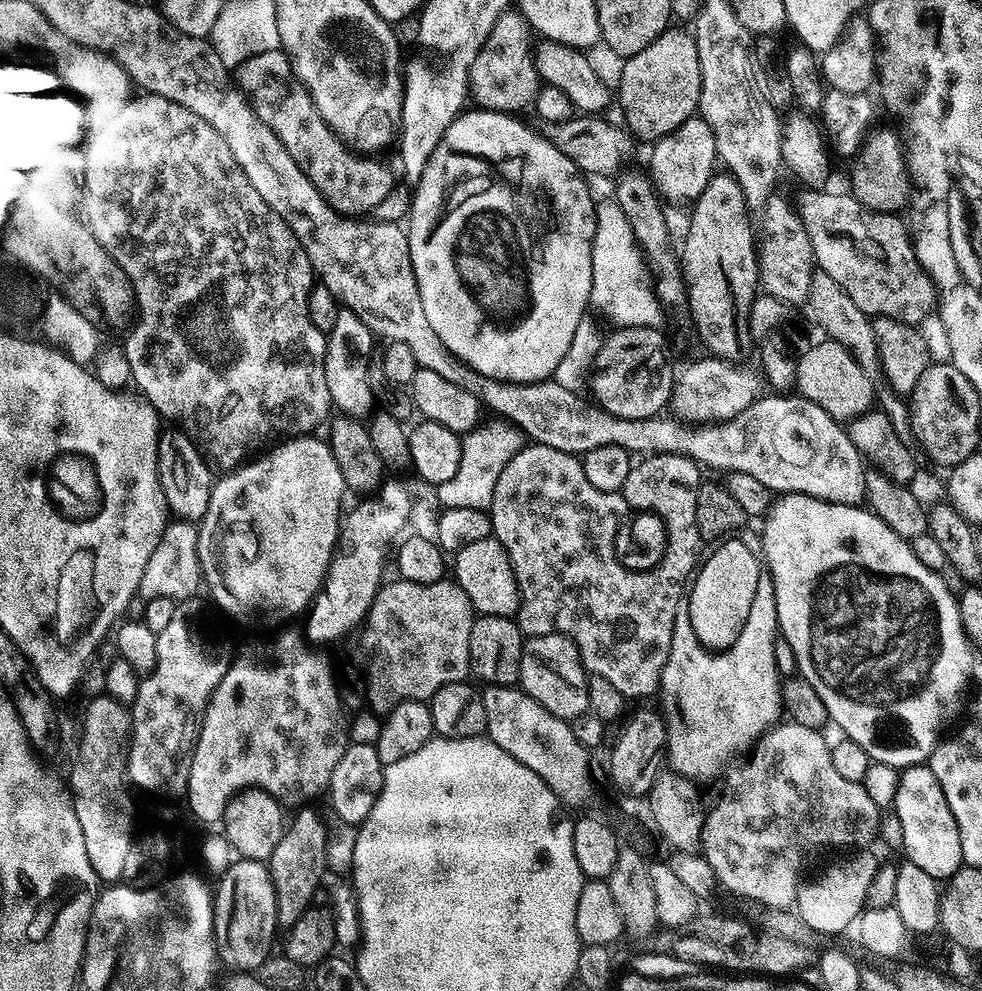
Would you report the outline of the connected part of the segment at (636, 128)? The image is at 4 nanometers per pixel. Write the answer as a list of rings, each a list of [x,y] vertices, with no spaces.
[[[691,31],[663,32],[646,50],[627,57],[620,72],[620,108],[624,111],[627,131],[640,140],[655,142],[670,134],[682,122],[697,115],[700,107],[700,67],[698,66],[698,46]]]

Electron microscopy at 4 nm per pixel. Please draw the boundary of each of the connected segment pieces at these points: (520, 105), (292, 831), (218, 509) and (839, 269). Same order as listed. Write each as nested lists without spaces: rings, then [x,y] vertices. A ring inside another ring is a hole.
[[[505,11],[504,15],[494,22],[494,30],[486,38],[484,48],[474,58],[468,75],[468,91],[473,101],[477,100],[481,109],[490,112],[520,114],[524,107],[535,101],[542,81],[536,71],[533,49],[528,48],[527,36],[530,29],[524,17],[515,11]]]
[[[312,806],[299,809],[296,817],[291,817],[285,827],[278,846],[274,846],[274,854],[266,861],[268,873],[274,882],[276,895],[276,923],[281,929],[291,930],[300,921],[302,914],[312,905],[312,895],[316,887],[322,884],[326,876],[325,858],[329,829],[320,821]]]
[[[309,434],[285,439],[273,447],[277,447],[273,452],[265,451],[221,475],[224,477],[221,480],[219,477],[212,485],[210,506],[204,519],[199,521],[200,536],[196,533],[195,523],[169,523],[158,546],[154,546],[154,554],[150,554],[150,562],[146,562],[146,570],[142,570],[139,595],[145,601],[154,598],[170,598],[175,602],[193,599],[199,593],[196,591],[200,588],[201,568],[216,599],[215,607],[240,620],[253,616],[256,620],[276,624],[300,611],[303,613],[320,591],[337,551],[342,536],[340,499],[346,496],[342,470],[338,470],[338,462],[334,462],[331,443],[324,441],[323,444],[316,438]]]
[[[805,187],[804,192],[800,192],[796,197],[791,197],[790,203],[795,211],[796,217],[806,226],[806,234],[810,238],[810,246],[812,247],[812,259],[815,267],[821,272],[830,274],[830,278],[834,278],[834,282],[838,282],[838,286],[842,286],[842,290],[846,290],[846,294],[850,294],[850,299],[853,300],[854,306],[858,306],[858,310],[865,312],[869,318],[878,316],[888,316],[892,320],[897,320],[903,324],[920,326],[920,323],[927,318],[928,315],[933,315],[934,309],[937,307],[936,288],[932,285],[932,279],[924,272],[924,268],[918,262],[916,251],[912,245],[912,237],[910,228],[907,223],[904,224],[899,219],[899,215],[890,212],[875,212],[866,206],[862,206],[862,202],[858,202],[856,197],[851,194],[843,196],[840,192],[828,192],[829,190],[817,190],[815,188]]]

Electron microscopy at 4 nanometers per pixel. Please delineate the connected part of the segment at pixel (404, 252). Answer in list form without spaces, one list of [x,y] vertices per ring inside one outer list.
[[[163,16],[160,20],[160,28],[164,28],[164,32],[168,32],[168,36],[172,36],[172,48],[176,48],[176,52],[168,52],[168,56],[176,56],[176,64],[168,64],[168,68],[172,68],[172,72],[176,72],[176,96],[172,96],[172,102],[178,102],[182,106],[186,106],[188,110],[194,110],[194,114],[198,114],[198,116],[210,126],[214,126],[214,130],[226,142],[226,146],[230,146],[230,152],[234,154],[234,158],[238,162],[240,169],[242,169],[242,171],[246,174],[246,178],[250,178],[250,184],[254,186],[254,190],[258,190],[258,194],[262,194],[262,200],[269,204],[279,216],[284,217],[288,227],[291,228],[293,234],[295,234],[300,240],[300,244],[306,250],[306,254],[312,263],[313,273],[315,273],[318,277],[319,283],[322,287],[326,290],[330,290],[332,297],[343,305],[345,309],[353,311],[354,314],[356,314],[377,337],[381,338],[381,336],[385,336],[388,340],[397,340],[395,342],[397,345],[408,348],[410,350],[410,354],[414,354],[414,358],[416,359],[419,367],[425,368],[426,370],[434,370],[434,374],[438,374],[440,377],[446,378],[446,382],[454,382],[454,386],[462,386],[462,390],[468,391],[469,394],[474,394],[474,398],[478,398],[481,405],[484,405],[487,409],[489,407],[492,411],[496,412],[494,414],[497,417],[503,418],[505,421],[515,424],[531,441],[534,441],[537,444],[545,444],[546,446],[555,448],[555,450],[562,450],[573,454],[583,454],[589,452],[590,450],[594,450],[597,446],[608,446],[613,444],[614,446],[622,446],[625,450],[633,454],[677,452],[679,456],[689,456],[691,460],[696,461],[697,464],[703,466],[705,469],[724,468],[723,470],[727,473],[745,472],[746,474],[750,474],[752,477],[758,478],[758,482],[762,482],[762,486],[766,486],[774,494],[797,492],[798,494],[806,494],[807,496],[813,496],[819,500],[825,500],[828,504],[854,504],[860,506],[865,503],[867,482],[866,461],[864,457],[861,456],[860,451],[854,446],[854,442],[848,437],[845,425],[837,422],[837,420],[828,414],[826,410],[822,409],[822,407],[818,405],[815,405],[814,402],[808,401],[806,397],[802,395],[767,394],[768,396],[764,397],[761,395],[759,398],[753,400],[752,404],[749,405],[748,408],[741,410],[736,417],[732,417],[729,420],[722,421],[720,423],[713,423],[711,426],[692,427],[684,425],[683,423],[680,423],[672,418],[669,418],[670,420],[664,420],[665,418],[653,418],[650,420],[627,420],[626,418],[618,418],[614,414],[607,412],[604,408],[597,406],[591,399],[589,399],[589,401],[583,400],[585,397],[581,395],[581,393],[571,392],[566,386],[562,386],[559,382],[557,382],[555,378],[539,380],[533,384],[507,384],[506,381],[490,378],[486,374],[482,374],[478,370],[474,370],[466,362],[459,360],[458,357],[456,357],[456,355],[448,349],[446,342],[442,342],[442,338],[438,338],[438,334],[434,334],[434,326],[430,326],[430,322],[426,318],[426,310],[422,310],[422,298],[418,294],[418,282],[414,278],[414,266],[410,262],[410,246],[408,245],[407,231],[405,231],[399,223],[390,220],[377,220],[375,218],[349,218],[347,216],[341,216],[340,213],[332,209],[331,206],[324,201],[322,194],[318,191],[318,189],[316,189],[306,178],[306,174],[298,166],[298,162],[294,162],[294,158],[290,158],[290,154],[282,146],[282,142],[278,138],[278,134],[274,134],[274,130],[270,130],[270,126],[266,126],[266,122],[262,122],[262,118],[258,118],[256,116],[255,110],[252,109],[251,104],[248,102],[247,95],[241,92],[237,87],[234,87],[233,81],[230,79],[229,69],[224,68],[221,59],[218,58],[218,54],[215,53],[211,43],[209,43],[207,39],[198,36],[187,36],[186,34],[182,34],[165,16]]]

